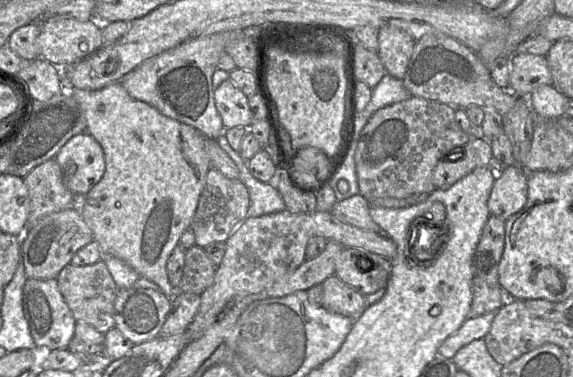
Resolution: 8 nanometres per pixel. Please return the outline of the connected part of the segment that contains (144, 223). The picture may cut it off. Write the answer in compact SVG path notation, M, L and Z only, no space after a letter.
M120 82L112 83L99 90L83 90L67 87L67 92L78 103L85 116L87 123L85 132L92 135L98 141L105 156L105 172L102 178L84 197L80 198L79 202L79 211L92 231L93 241L98 243L103 253L103 258L104 256L114 256L121 259L141 277L145 277L157 284L161 291L172 299L178 289L175 289L168 279L167 261L174 248L179 244L181 235L191 226L205 184L206 174L211 168L210 157L205 148L206 138L194 127L169 118L153 106L132 98Z

